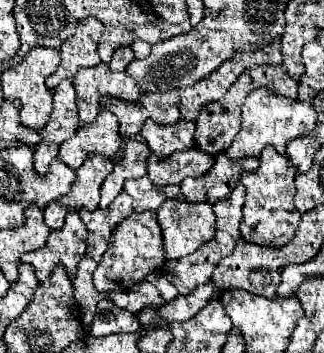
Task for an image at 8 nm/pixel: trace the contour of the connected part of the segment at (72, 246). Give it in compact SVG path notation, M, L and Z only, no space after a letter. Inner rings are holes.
M76 210L68 212L64 228L60 228L58 232L50 232L46 248L40 248L38 252L22 254L22 262L34 268L38 282L44 282L58 264L64 266L66 276L72 280L76 276L78 262L84 256L86 236L88 230L80 222L78 212Z

